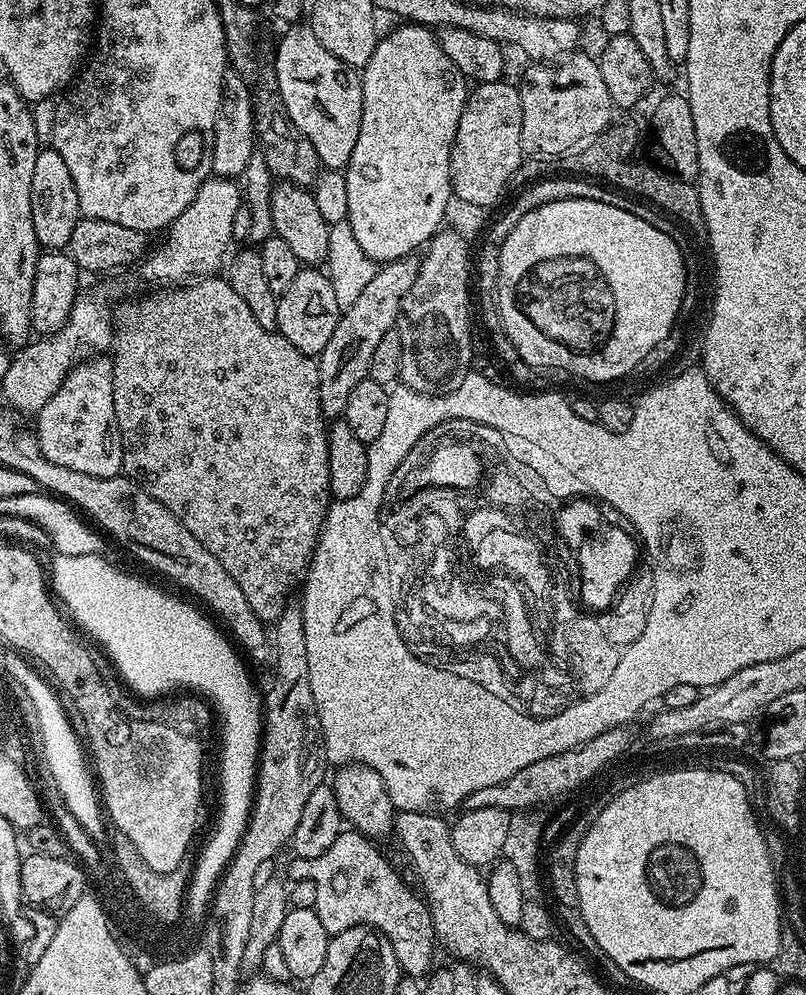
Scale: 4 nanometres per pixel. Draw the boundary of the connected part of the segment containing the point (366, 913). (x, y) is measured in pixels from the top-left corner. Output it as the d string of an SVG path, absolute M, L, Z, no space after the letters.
M355 830L342 831L338 834L338 838L334 838L334 846L330 846L330 850L326 850L326 854L309 860L293 859L291 879L313 880L322 890L336 888L336 892L329 894L329 902L332 904L352 904L353 917L351 919L357 924L364 924L367 928L376 929L387 938L398 958L401 973L412 978L423 977L433 971L434 963L432 964L432 959L436 956L436 948L438 949L432 911L428 909L427 903L419 895L416 897L408 889L407 882L392 869L391 862L372 844L375 843L362 832Z

